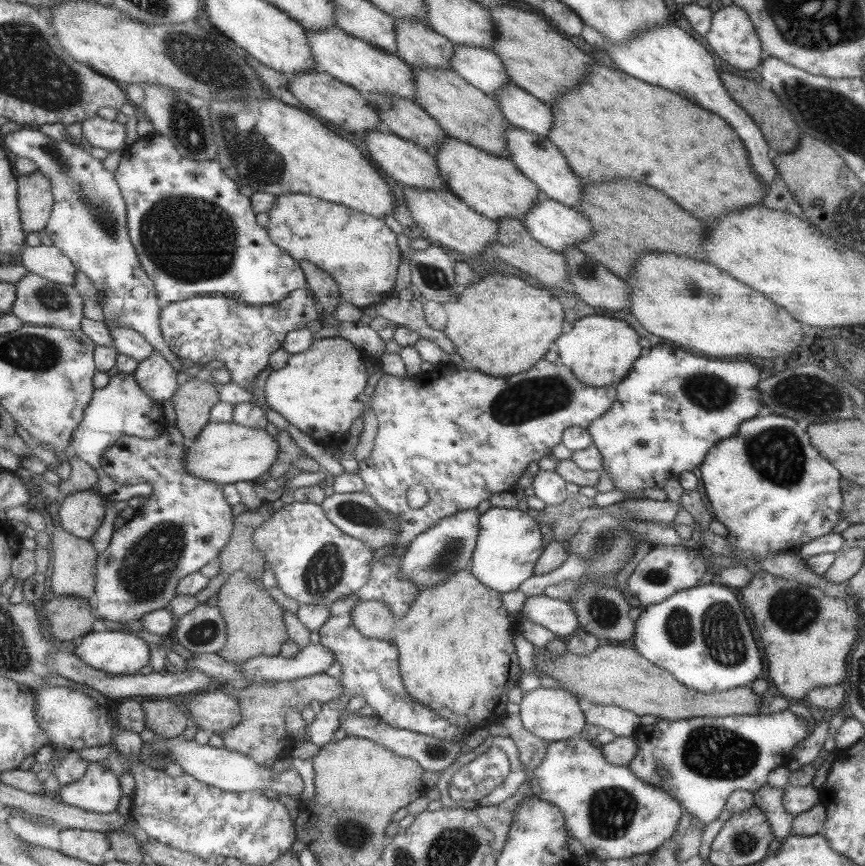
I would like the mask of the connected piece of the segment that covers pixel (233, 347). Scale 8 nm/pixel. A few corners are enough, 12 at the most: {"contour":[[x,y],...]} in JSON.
{"contour":[[306,288],[258,306],[216,292],[167,304],[174,354],[256,378],[288,332],[318,320]]}

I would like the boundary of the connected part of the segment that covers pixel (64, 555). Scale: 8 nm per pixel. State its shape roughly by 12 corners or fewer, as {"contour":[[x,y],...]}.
{"contour":[[54,528],[51,590],[94,595],[98,559],[91,540]]}

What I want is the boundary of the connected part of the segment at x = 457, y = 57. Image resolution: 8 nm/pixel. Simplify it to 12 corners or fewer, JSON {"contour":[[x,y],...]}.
{"contour":[[455,46],[450,65],[492,97],[512,83],[492,49]]}

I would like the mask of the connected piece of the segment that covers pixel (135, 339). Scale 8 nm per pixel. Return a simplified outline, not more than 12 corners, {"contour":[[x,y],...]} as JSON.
{"contour":[[106,320],[114,348],[140,363],[154,352],[136,330]]}

